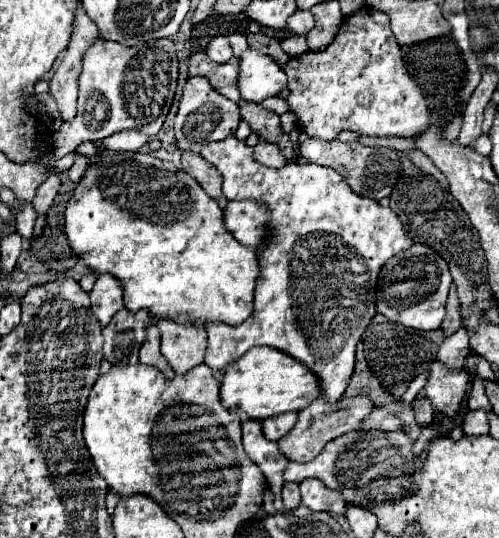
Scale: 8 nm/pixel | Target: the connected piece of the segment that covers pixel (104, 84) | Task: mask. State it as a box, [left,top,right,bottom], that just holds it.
[53,38,179,160]

